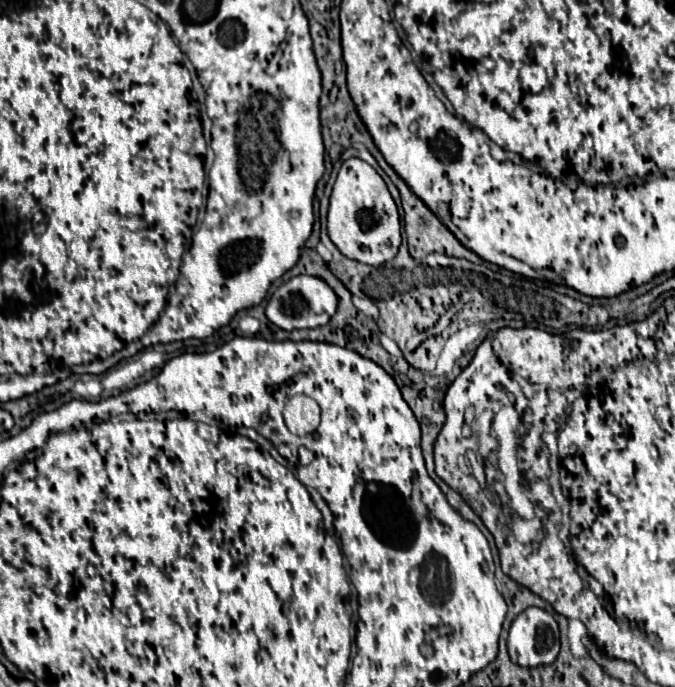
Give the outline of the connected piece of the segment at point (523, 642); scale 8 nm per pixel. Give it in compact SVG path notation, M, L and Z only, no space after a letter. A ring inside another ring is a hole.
M530 606L516 616L508 636L508 652L516 664L524 668L550 664L556 660L558 650L560 632L550 612Z

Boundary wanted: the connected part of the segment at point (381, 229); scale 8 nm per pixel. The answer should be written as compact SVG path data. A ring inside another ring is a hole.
M348 158L344 160L332 196L330 196L330 210L328 210L328 236L338 246L338 250L352 260L380 266L388 260L392 260L400 246L400 216L396 202L382 180L382 176L364 160L360 158ZM366 214L374 216L374 222L370 228L362 226L362 220Z

